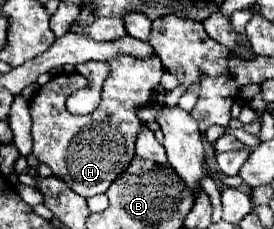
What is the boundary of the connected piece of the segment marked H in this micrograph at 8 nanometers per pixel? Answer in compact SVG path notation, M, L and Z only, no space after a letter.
M121 54L107 60L107 64L109 76L101 88L101 104L87 116L73 116L65 108L65 94L73 94L75 90L87 86L87 80L77 72L53 76L29 100L33 120L33 154L83 198L105 194L113 178L117 178L117 174L121 174L121 170L125 170L125 166L129 166L133 160L133 142L137 138L137 130L145 126L145 122L141 122L135 112L149 104L151 90L159 84L165 72L157 54L149 58Z

